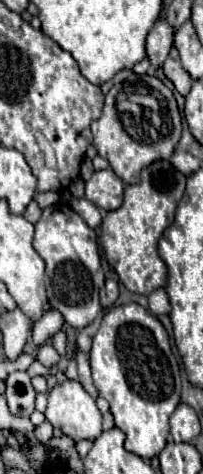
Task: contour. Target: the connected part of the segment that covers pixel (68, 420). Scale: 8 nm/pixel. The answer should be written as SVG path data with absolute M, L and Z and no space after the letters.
M66 379L48 393L46 419L74 441L96 439L102 433L102 415L80 381Z

